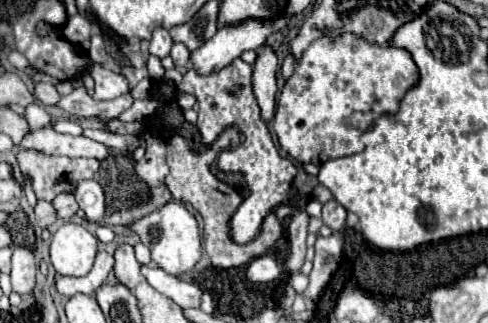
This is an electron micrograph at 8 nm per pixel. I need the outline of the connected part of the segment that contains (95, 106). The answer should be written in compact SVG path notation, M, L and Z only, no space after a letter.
M85 87L75 89L71 95L61 97L57 103L59 109L63 109L65 113L69 113L77 119L85 119L85 117L111 117L111 119L115 119L131 105L133 105L131 93L121 95L117 99L111 99L111 101L95 101L93 97L87 95Z

